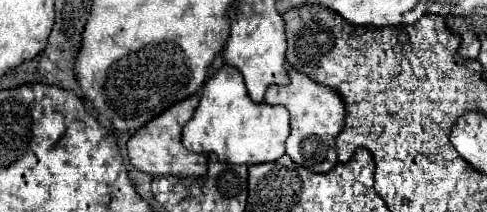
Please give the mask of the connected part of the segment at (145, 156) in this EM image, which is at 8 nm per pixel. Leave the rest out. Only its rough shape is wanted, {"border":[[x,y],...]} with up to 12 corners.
{"border":[[199,96],[177,102],[127,142],[151,176],[207,174],[207,156],[181,146]]}

